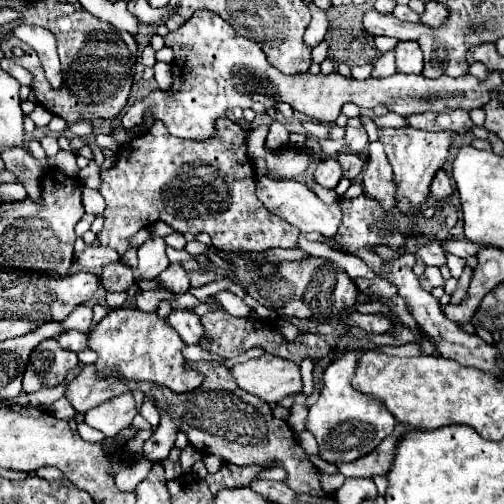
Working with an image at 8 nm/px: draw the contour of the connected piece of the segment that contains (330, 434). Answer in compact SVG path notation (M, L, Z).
M355 348L355 350L351 350L351 352L347 352L347 354L343 354L339 360L335 360L335 362L331 362L327 368L325 368L325 388L323 388L323 392L319 394L319 400L317 400L317 404L309 410L309 416L307 416L307 430L311 430L315 436L317 436L317 442L319 442L319 456L323 458L323 460L327 460L327 462L353 462L353 460L357 460L357 458L361 458L361 456L365 456L365 454L369 454L371 450L375 450L379 444L381 444L381 440L383 438L387 438L391 432L393 432L393 428L395 428L395 424L397 424L397 420L395 420L395 416L385 408L385 404L377 398L377 396L371 396L371 394L361 394L359 390L355 390L353 386L351 386L351 378L353 378L353 374L355 374L355 368L357 368L357 360L359 360L359 356L363 354L363 352L367 352L367 350L375 350L375 352L379 352L377 348Z

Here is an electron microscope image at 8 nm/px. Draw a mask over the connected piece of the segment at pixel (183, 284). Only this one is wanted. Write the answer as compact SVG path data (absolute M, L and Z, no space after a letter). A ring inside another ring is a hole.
M171 264L159 278L173 294L185 294L189 290L189 276L181 264Z

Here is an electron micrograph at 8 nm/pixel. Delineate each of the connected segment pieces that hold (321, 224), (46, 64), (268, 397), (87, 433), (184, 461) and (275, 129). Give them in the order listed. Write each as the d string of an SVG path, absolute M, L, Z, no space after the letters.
M259 176L257 184L255 184L255 192L257 198L261 200L261 204L273 212L275 216L287 220L289 224L297 226L303 234L305 232L319 232L323 236L335 236L337 228L341 224L341 210L339 204L323 204L305 184L301 184L299 180L275 180L269 176Z
M17 26L13 28L13 36L21 38L29 46L35 48L35 52L41 58L41 64L45 68L47 80L53 84L53 88L61 88L63 78L61 78L61 66L59 66L59 56L57 56L57 40L55 36L39 26Z
M271 354L237 364L231 368L231 374L243 390L265 402L281 402L285 396L295 396L303 390L299 366Z
M87 424L78 425L77 432L85 441L92 443L100 442L105 438L105 435L102 432L87 426Z
M187 445L180 454L180 463L181 467L183 467L183 473L192 472L193 464L202 457L203 455L198 450L195 450L192 445Z
M273 122L269 128L269 136L267 136L266 142L275 150L287 148L289 146L289 130L281 122Z

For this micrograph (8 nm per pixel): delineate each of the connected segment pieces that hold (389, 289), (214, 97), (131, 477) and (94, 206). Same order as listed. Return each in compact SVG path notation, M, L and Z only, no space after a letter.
M377 276L371 280L369 278L355 278L355 284L363 294L367 294L371 298L379 298L379 296L393 298L397 294L397 288L391 282L387 282L385 278L377 278Z
M199 10L187 20L179 30L169 32L165 36L165 46L173 50L173 84L169 90L153 90L139 104L127 108L121 118L125 128L141 126L145 122L147 112L151 112L153 120L165 124L167 132L179 138L189 140L207 140L215 134L215 124L219 118L227 118L227 112L233 108L251 108L255 102L263 102L269 108L277 110L277 102L289 104L293 110L303 116L333 124L341 114L343 104L353 102L361 108L385 106L389 112L395 112L403 118L419 112L443 112L445 108L461 108L473 110L487 104L489 92L501 86L499 72L489 72L485 82L473 78L471 74L449 78L439 76L435 80L425 78L423 74L393 74L385 78L367 78L355 80L345 78L337 72L331 74L283 74L275 66L271 66L259 50L259 46L243 36L239 36L227 22L223 22L215 12Z
M139 460L139 462L133 462L131 466L125 466L117 472L115 476L115 482L117 482L117 488L123 490L123 492L131 492L135 490L135 486L139 484L139 480L147 478L147 472L151 470L151 464L155 464L153 460Z
M85 188L85 190L83 190L83 206L85 206L85 212L87 212L87 214L101 216L103 210L105 210L105 200L103 200L103 196L101 196L97 190Z

